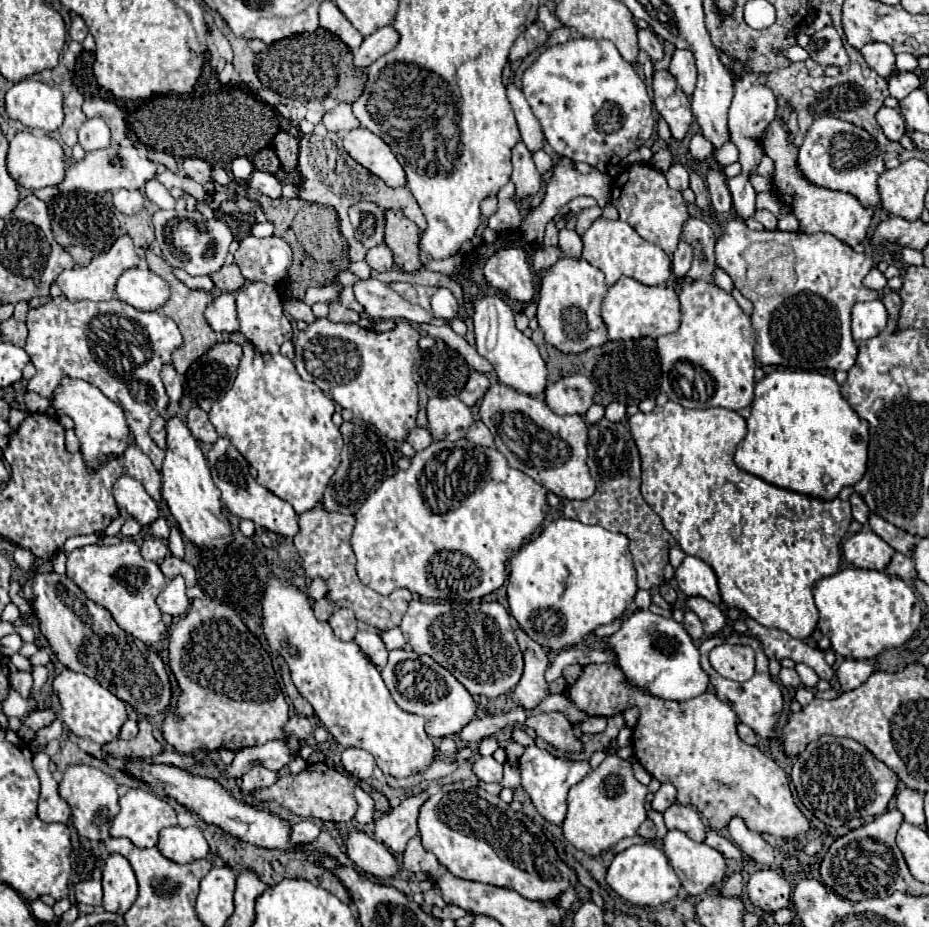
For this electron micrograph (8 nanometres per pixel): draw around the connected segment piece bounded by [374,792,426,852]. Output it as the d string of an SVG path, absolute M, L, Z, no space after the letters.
M418 792L402 800L402 804L390 812L386 812L382 818L378 818L374 824L374 836L380 840L390 852L402 852L410 838L418 834L416 818L418 810L424 804L426 794Z

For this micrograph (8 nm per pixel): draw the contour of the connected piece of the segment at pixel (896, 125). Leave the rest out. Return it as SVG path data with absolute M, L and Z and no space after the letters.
M882 106L878 112L876 112L876 120L882 128L882 132L886 134L886 138L898 142L900 136L906 132L904 130L904 118L902 114L896 110L896 108L888 108L888 106Z

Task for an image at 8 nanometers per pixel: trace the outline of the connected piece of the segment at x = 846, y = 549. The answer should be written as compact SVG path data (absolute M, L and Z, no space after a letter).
M868 528L848 536L842 546L842 552L852 566L878 570L878 572L886 570L888 562L894 556L894 548L888 546L878 534L874 534Z

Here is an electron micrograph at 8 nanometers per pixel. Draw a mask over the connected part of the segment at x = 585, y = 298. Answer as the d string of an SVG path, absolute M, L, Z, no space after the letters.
M560 258L552 270L540 278L542 290L538 298L538 324L544 330L544 338L562 354L580 354L588 348L608 342L606 324L600 316L602 300L608 292L604 274L592 268L584 258Z

